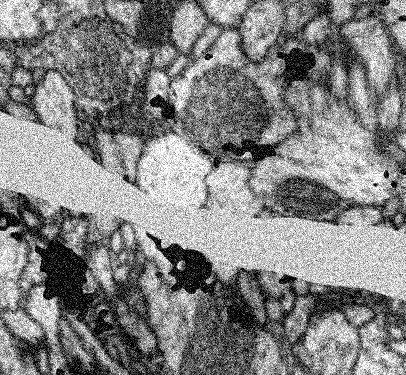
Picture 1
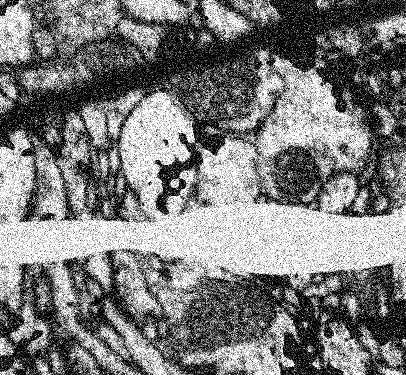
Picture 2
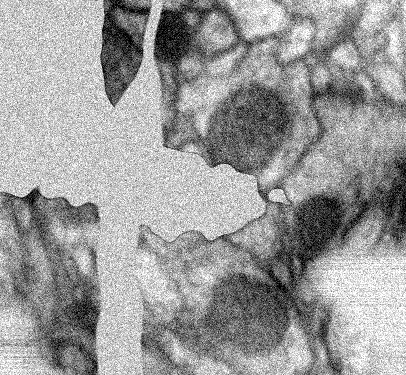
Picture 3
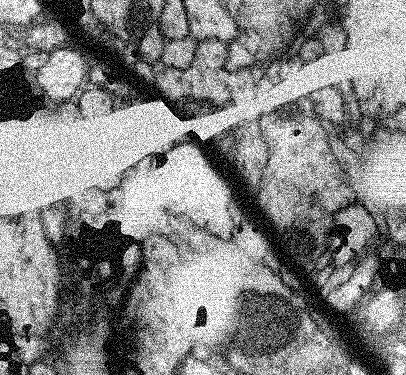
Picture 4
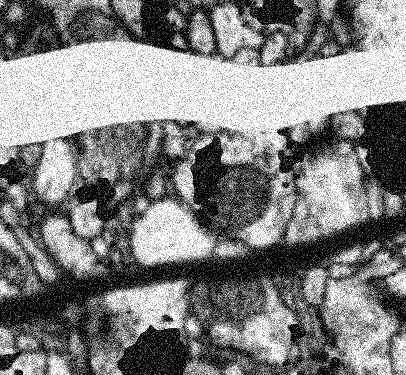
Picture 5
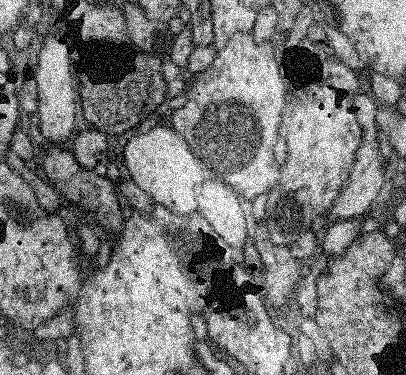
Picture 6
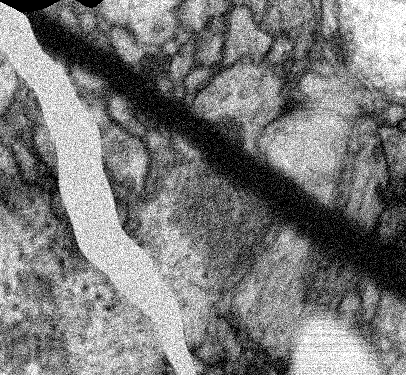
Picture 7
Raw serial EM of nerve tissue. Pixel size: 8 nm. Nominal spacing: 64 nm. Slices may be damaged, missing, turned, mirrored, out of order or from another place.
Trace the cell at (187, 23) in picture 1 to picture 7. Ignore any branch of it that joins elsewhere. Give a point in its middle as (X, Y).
(213, 38)

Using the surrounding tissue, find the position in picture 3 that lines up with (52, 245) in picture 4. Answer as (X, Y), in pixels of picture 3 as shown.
(23, 228)

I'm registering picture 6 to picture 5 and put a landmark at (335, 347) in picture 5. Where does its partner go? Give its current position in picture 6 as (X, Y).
(337, 363)

